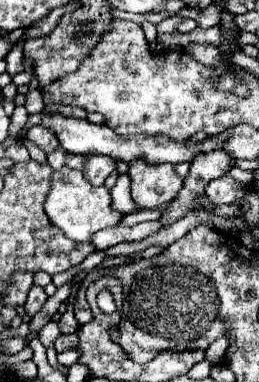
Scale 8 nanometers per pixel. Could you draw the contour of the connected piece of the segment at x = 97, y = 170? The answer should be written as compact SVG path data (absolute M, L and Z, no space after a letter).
M88 155L84 157L84 179L94 185L94 187L102 187L106 177L112 173L114 169L114 159L110 157L104 157L104 155Z

